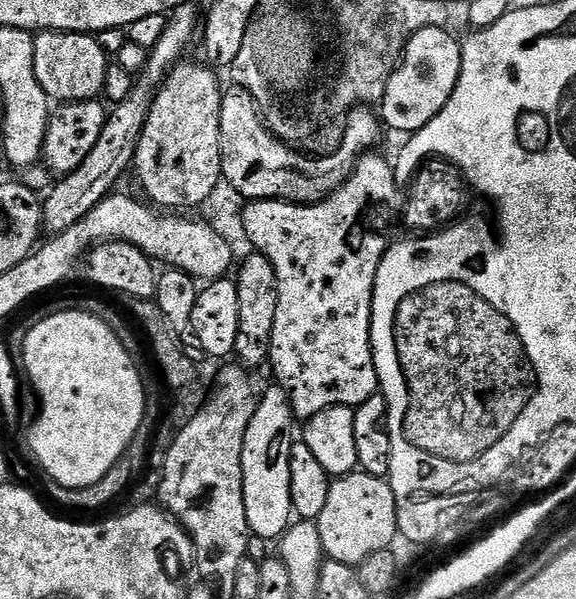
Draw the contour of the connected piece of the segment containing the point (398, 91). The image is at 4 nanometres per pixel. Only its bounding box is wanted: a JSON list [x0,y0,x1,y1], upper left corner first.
[379,28,461,133]

